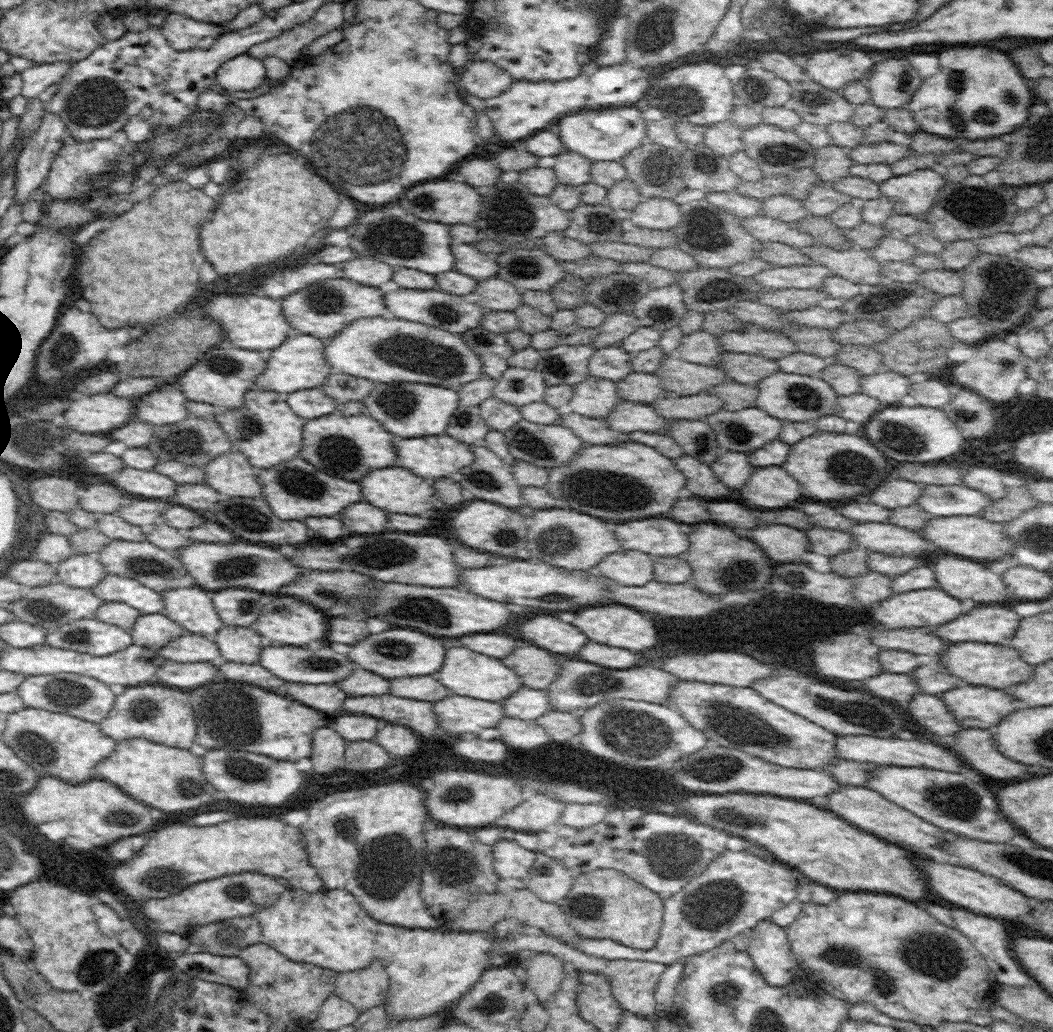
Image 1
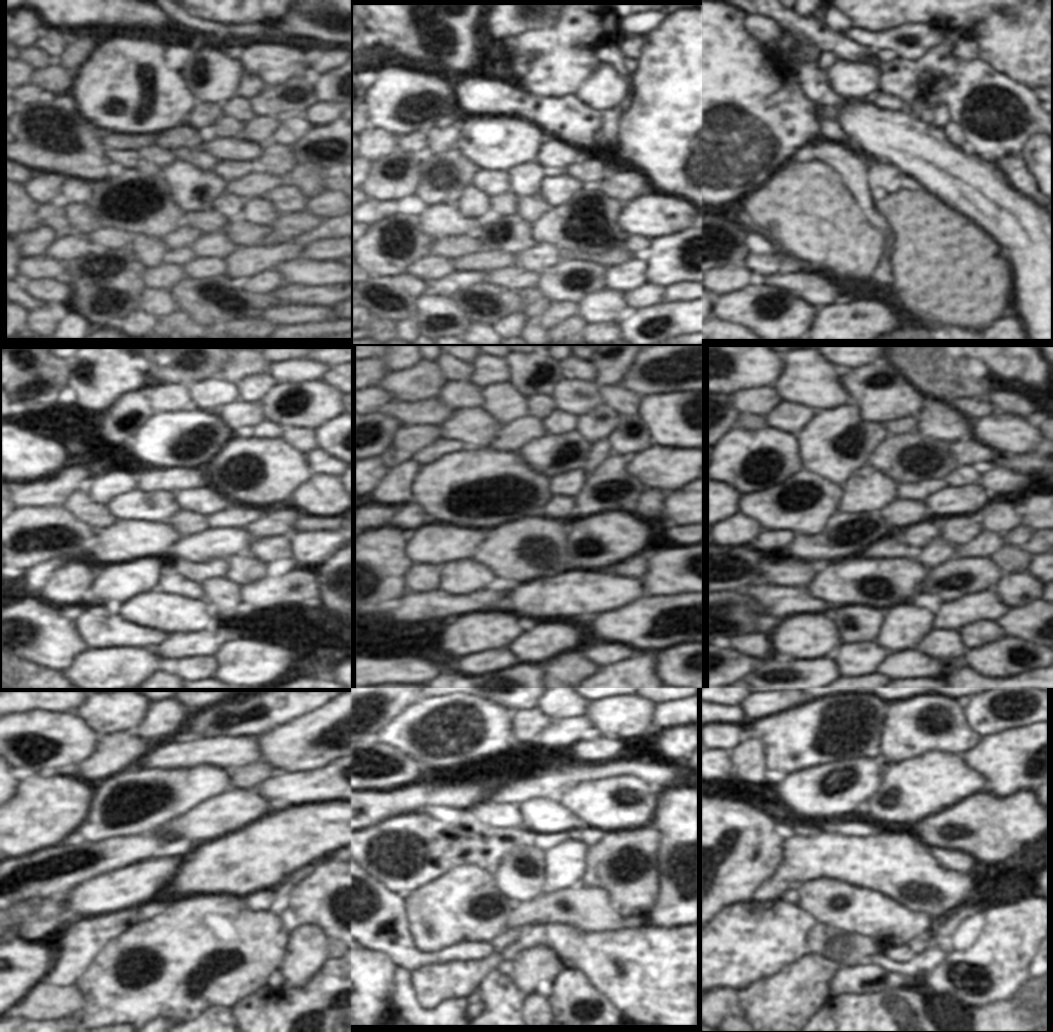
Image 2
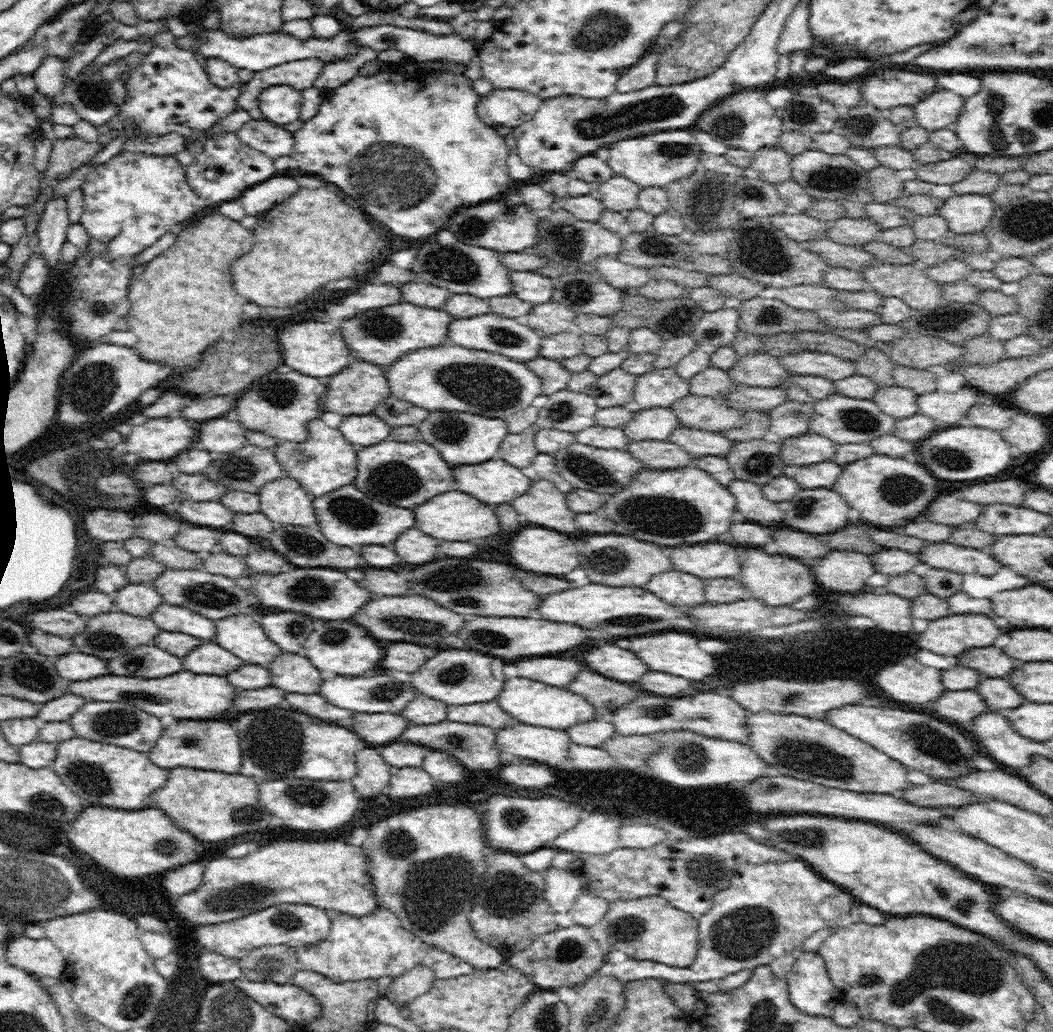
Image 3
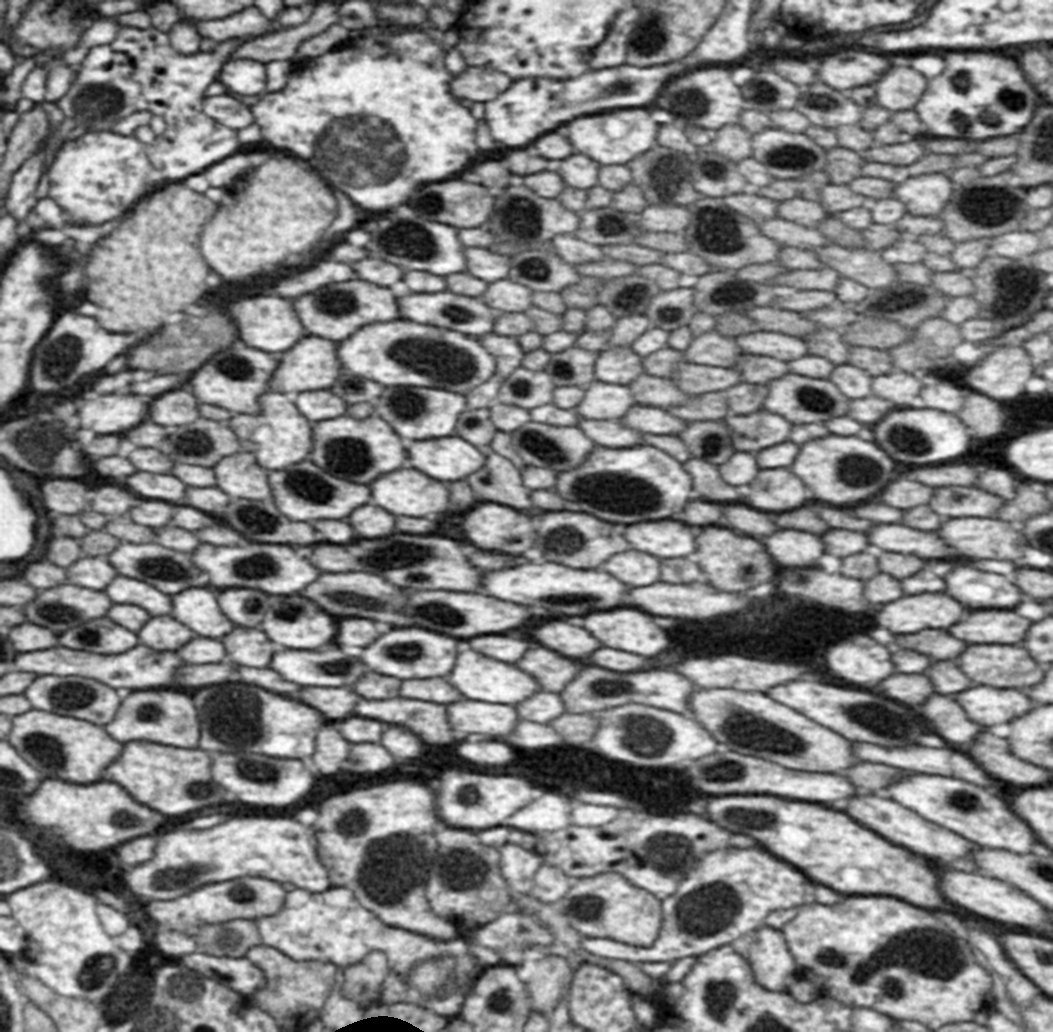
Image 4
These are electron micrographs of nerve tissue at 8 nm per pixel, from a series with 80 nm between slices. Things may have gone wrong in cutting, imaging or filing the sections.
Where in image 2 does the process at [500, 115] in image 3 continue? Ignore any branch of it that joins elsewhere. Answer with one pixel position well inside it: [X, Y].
[604, 89]

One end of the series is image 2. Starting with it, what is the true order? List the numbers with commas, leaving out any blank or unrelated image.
2, 1, 4, 3

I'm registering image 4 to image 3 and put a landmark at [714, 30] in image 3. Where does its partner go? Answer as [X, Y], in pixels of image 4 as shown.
[683, 11]

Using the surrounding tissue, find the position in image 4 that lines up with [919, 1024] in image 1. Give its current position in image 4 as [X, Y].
[919, 1024]

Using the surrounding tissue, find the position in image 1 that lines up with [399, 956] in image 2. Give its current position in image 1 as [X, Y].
[671, 958]

